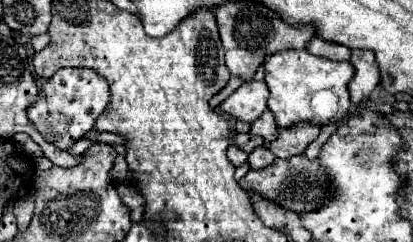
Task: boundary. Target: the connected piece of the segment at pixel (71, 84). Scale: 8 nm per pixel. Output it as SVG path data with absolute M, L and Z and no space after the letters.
M65 67L43 83L37 101L27 109L27 117L49 143L65 151L71 143L79 141L87 131L95 127L97 117L107 109L107 105L109 85L105 77L99 77L95 69Z

